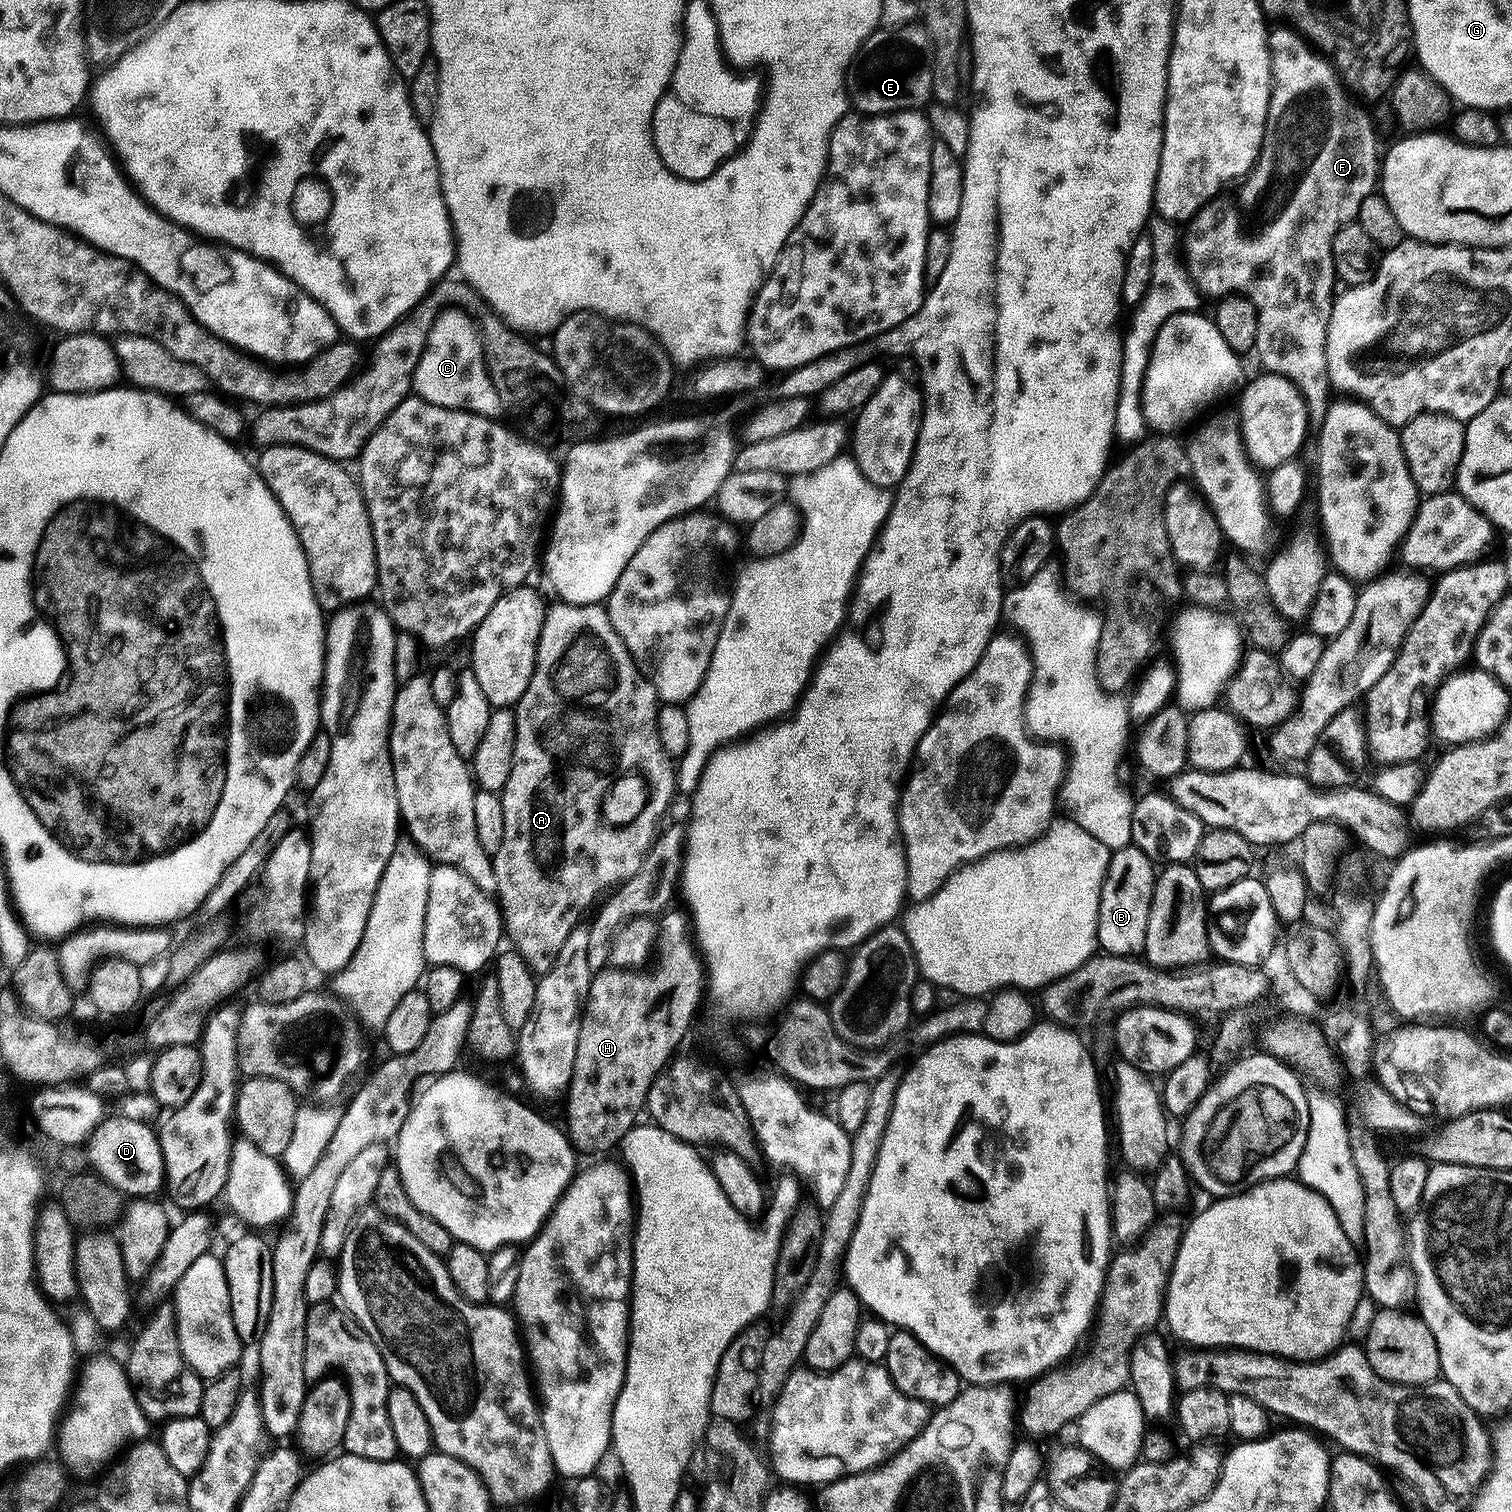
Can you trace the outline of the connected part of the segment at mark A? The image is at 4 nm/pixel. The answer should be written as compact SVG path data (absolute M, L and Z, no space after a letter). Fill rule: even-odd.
M556 602L544 614L540 637L536 643L536 661L532 667L532 677L522 694L522 698L514 706L516 713L516 741L514 742L514 758L510 766L510 778L506 778L506 786L499 793L502 802L502 815L506 818L506 834L502 838L502 846L492 856L491 883L496 883L495 899L499 904L502 917L502 928L512 939L511 947L520 953L520 957L530 965L533 972L543 974L554 962L566 938L575 931L581 923L580 915L584 908L591 909L597 903L598 892L607 893L630 879L640 869L646 855L646 842L657 835L661 827L660 819L669 815L672 797L677 795L676 768L673 757L662 750L662 738L658 738L658 710L660 704L654 686L641 672L631 654L626 650L622 638L614 630L608 617L607 607L600 604L567 604ZM634 782L638 786L648 787L648 801L644 804L644 816L648 820L636 820L625 828L607 828L603 824L606 819L606 806L620 806L620 784Z

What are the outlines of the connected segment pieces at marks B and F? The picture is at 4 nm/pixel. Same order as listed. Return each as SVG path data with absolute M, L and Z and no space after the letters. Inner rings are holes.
M1135 846L1120 848L1109 855L1096 919L1096 943L1107 955L1139 957L1143 953L1146 922L1150 922L1150 902L1157 875L1154 861Z
M1287 26L1288 28L1275 28L1273 27L1268 33L1268 51L1272 53L1272 97L1268 103L1268 121L1264 127L1264 137L1262 138L1262 146L1260 147L1260 153L1256 159L1256 164L1248 172L1248 175L1244 177L1242 183L1239 185L1240 188L1240 216L1228 216L1228 208L1221 202L1213 202L1211 204L1204 205L1200 209L1200 213L1197 216L1192 217L1190 223L1187 225L1188 228L1188 264L1186 260L1186 271L1189 280L1200 289L1201 293L1205 297L1212 296L1211 298L1219 298L1221 296L1226 296L1229 294L1239 294L1241 296L1249 296L1254 302L1256 307L1256 312L1258 314L1258 334L1256 335L1256 346L1254 349L1255 355L1260 355L1260 364L1265 373L1274 376L1285 376L1287 380L1292 381L1296 388L1299 389L1300 393L1304 395L1304 401L1308 403L1308 419L1313 425L1319 426L1323 424L1326 414L1328 413L1328 406L1330 403L1330 397L1328 397L1328 392L1330 393L1330 385L1328 383L1328 377L1326 375L1328 367L1326 366L1326 330L1328 329L1328 323L1330 322L1330 314L1332 313L1332 301L1334 299L1334 291L1332 292L1332 287L1337 287L1338 281L1336 279L1336 271L1334 270L1334 258L1332 257L1332 243L1334 242L1334 234L1338 232L1343 224L1355 221L1356 215L1358 214L1358 206L1362 206L1362 198L1373 195L1378 188L1378 173L1382 167L1382 156L1378 151L1376 153L1376 128L1372 125L1372 116L1363 108L1360 104L1355 104L1352 101L1353 93L1349 91L1346 87L1345 81L1342 79L1339 72L1336 70L1336 65L1332 63L1329 57L1325 56L1323 52L1317 50L1295 27Z

